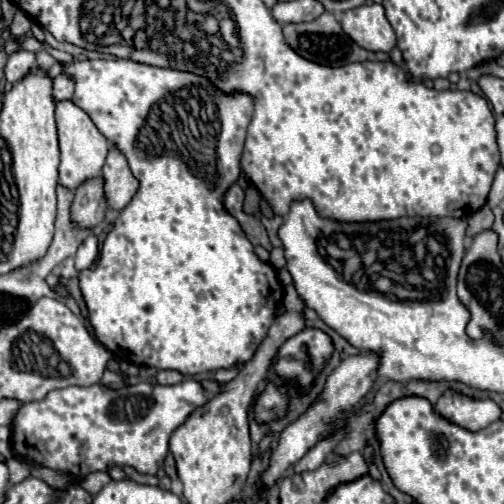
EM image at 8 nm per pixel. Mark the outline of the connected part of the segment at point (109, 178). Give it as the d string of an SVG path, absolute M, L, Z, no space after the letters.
M112 146L108 152L106 164L102 168L102 178L106 182L108 206L116 210L122 210L140 186L136 176L132 176L132 170L128 168L128 160L124 160L124 154L116 146Z

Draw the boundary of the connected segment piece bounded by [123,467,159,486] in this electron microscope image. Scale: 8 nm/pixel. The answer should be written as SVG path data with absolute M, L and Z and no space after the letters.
M124 467L123 470L125 474L135 482L138 482L140 484L148 484L152 486L158 485L159 480L157 476L141 475L132 467Z

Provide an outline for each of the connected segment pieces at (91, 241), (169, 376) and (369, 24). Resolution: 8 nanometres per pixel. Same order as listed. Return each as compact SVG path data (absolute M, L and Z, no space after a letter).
M88 236L80 244L80 248L76 252L76 270L90 268L92 262L96 260L96 256L98 256L98 238L96 236Z
M160 370L156 374L156 380L160 384L180 384L184 380L184 376L180 372L176 372L176 370Z
M362 4L342 14L344 32L366 50L390 52L396 46L396 34L384 16L382 4Z

